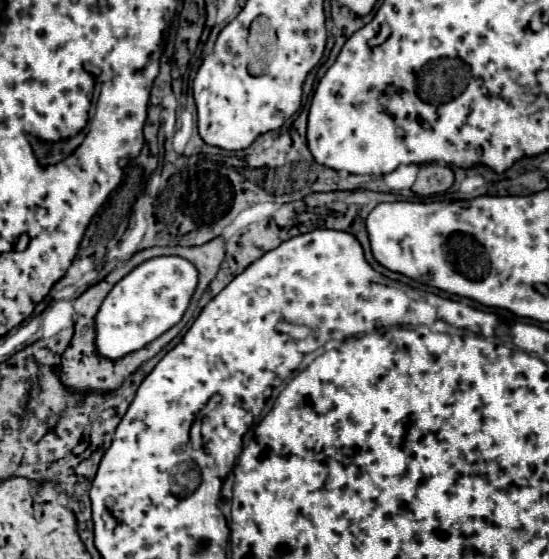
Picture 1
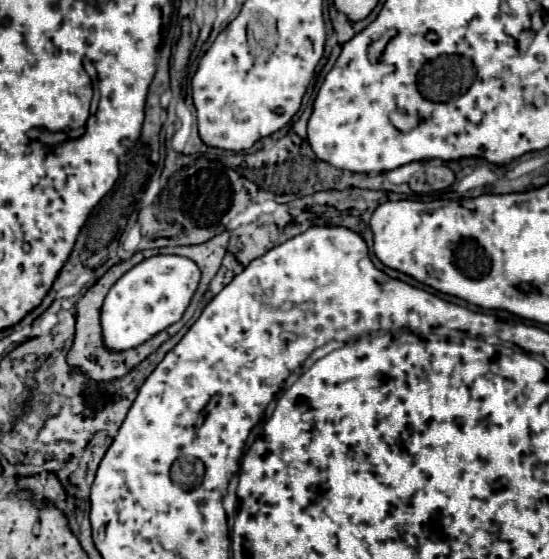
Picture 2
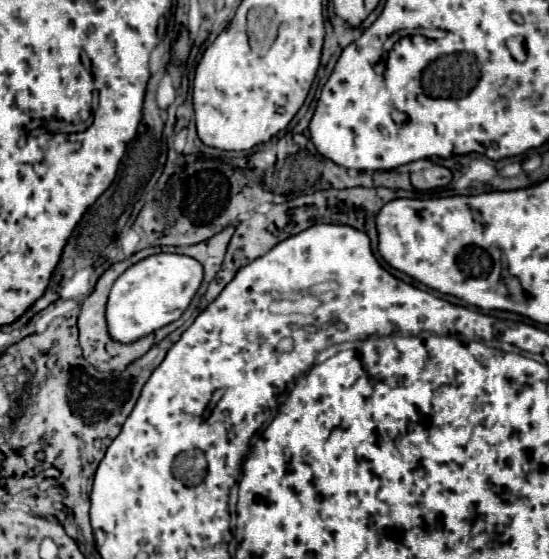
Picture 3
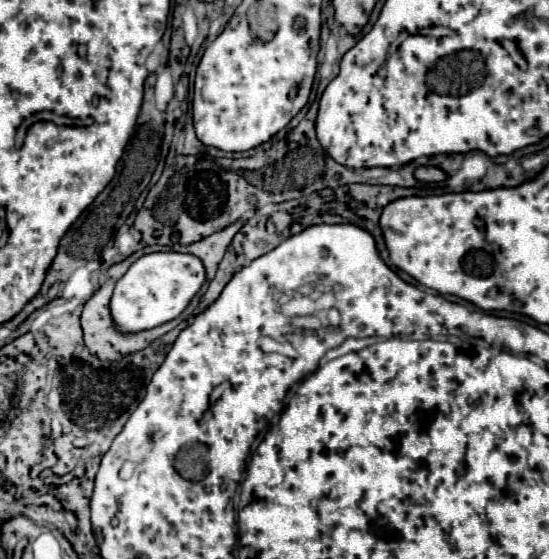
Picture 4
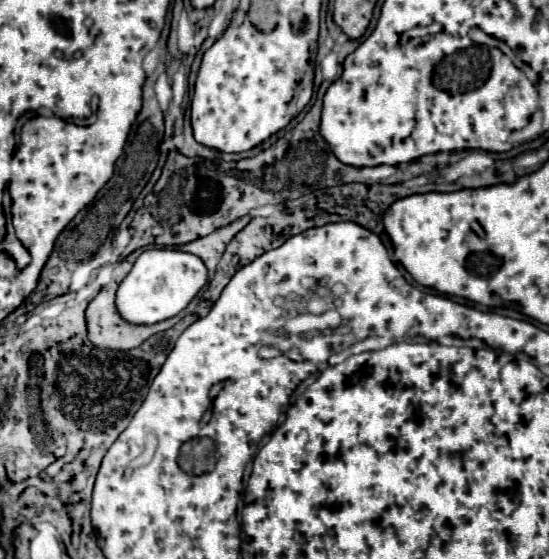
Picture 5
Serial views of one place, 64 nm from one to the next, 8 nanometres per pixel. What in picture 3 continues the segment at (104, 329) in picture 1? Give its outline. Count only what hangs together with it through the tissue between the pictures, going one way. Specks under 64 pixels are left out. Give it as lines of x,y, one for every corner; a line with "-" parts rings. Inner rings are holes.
152,254
132,264
112,286
106,304
110,336
118,342
134,342
182,316
202,282
198,260
184,254

